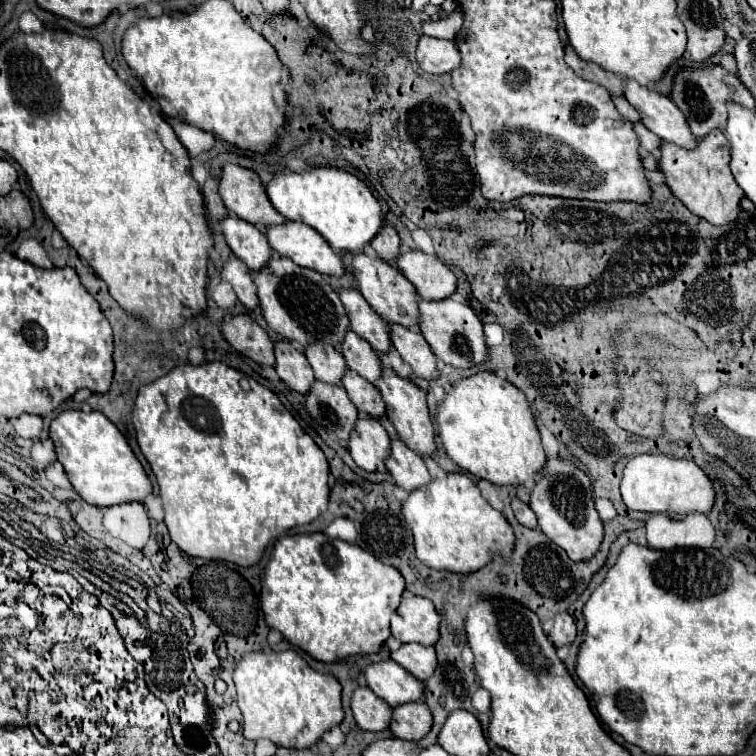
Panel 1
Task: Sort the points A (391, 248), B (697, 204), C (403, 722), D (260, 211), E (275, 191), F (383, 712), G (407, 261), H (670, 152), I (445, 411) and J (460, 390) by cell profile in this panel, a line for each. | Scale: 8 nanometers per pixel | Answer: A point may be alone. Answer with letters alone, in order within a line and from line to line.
A
B H
C
D
E
F
G
I J

